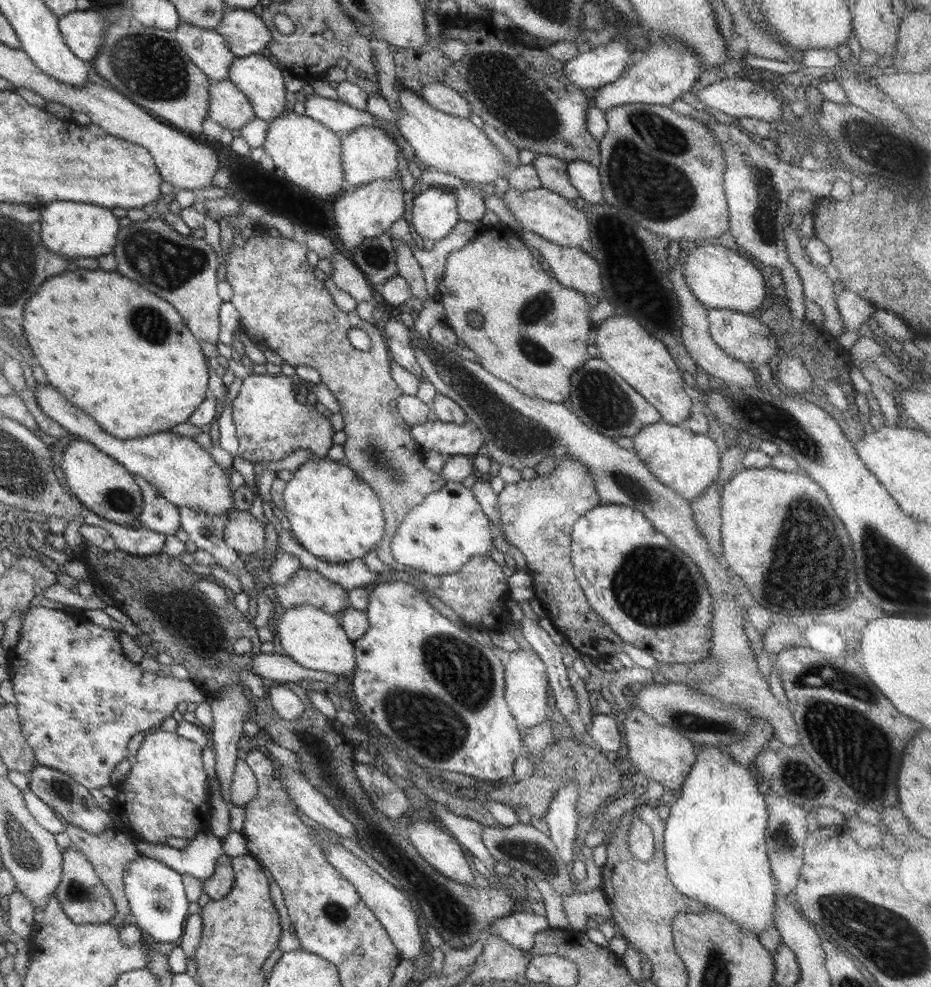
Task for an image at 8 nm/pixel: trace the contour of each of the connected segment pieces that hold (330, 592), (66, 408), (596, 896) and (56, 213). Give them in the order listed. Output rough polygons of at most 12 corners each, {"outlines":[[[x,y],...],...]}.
{"outlines":[[[299,569],[270,584],[285,609],[311,604],[341,615],[348,591],[318,572]],[[50,386],[38,407],[161,498],[212,516],[234,509],[227,471],[165,431],[118,439]],[[600,887],[563,895],[572,930],[582,930],[587,917],[611,916]],[[54,201],[40,211],[44,247],[69,260],[113,252],[111,209]]]}

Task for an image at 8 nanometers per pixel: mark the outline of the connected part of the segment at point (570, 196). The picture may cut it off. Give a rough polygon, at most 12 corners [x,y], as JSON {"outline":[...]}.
{"outline":[[536,153],[532,165],[542,187],[571,202],[579,197],[568,163]]}

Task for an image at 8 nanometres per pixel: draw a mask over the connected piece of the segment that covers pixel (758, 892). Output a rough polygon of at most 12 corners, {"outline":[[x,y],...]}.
{"outline":[[702,746],[665,820],[672,884],[775,924],[757,778]]}

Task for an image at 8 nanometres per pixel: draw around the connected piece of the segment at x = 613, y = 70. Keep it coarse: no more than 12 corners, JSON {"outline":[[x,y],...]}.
{"outline":[[610,41],[564,63],[575,88],[600,89],[631,62]]}

